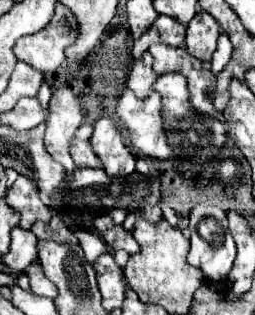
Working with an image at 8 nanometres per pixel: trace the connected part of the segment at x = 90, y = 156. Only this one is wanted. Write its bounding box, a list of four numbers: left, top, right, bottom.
[69,139,99,167]

